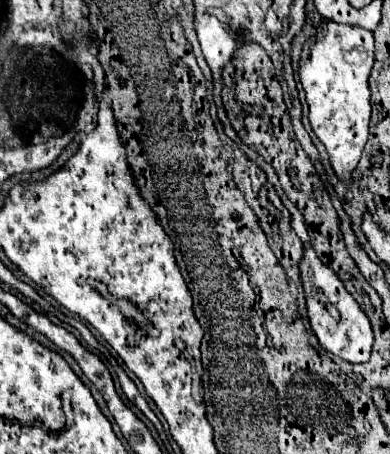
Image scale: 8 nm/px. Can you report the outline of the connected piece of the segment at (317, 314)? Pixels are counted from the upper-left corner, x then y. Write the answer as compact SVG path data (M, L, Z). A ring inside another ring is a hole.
M283 194L281 200L293 216L291 228L303 240L303 246L305 246L305 256L301 260L301 280L303 280L303 290L307 296L309 322L311 322L313 332L319 338L319 344L325 350L329 350L331 354L341 356L347 362L353 362L353 364L367 362L369 354L371 354L371 346L373 346L373 330L371 330L369 318L365 316L361 306L357 306L357 300L345 290L343 282L337 278L337 274L333 274L333 270L329 270L329 266L325 266L317 258L317 254L313 254L313 246L311 246L309 234L307 234L305 218L301 218L301 212L297 210L297 206L289 200L287 194Z

